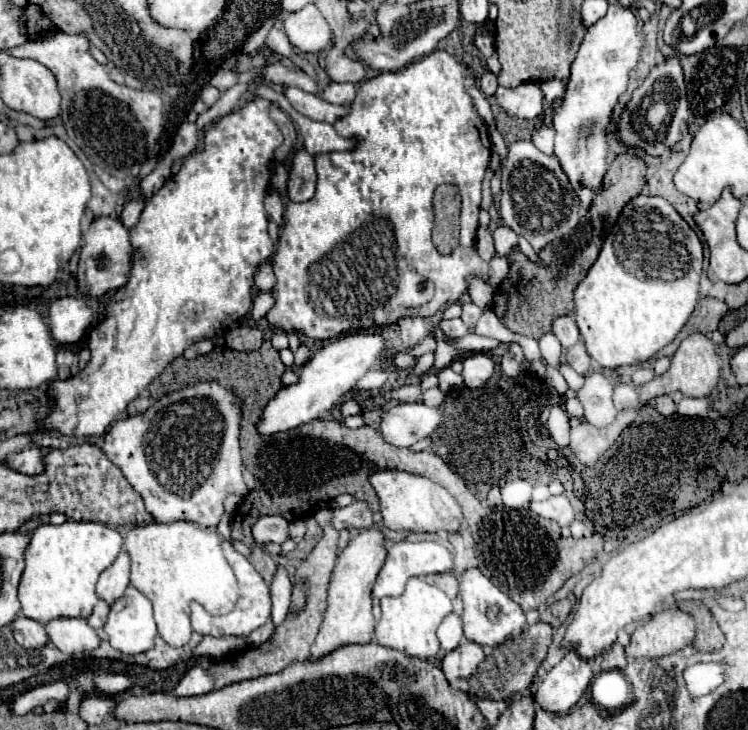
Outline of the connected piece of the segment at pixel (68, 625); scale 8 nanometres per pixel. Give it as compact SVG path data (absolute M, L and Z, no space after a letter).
M55 618L45 624L49 640L67 654L95 650L99 646L99 632L93 630L85 618Z

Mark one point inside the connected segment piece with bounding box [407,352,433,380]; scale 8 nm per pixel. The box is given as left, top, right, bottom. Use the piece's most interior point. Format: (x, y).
(425, 363)

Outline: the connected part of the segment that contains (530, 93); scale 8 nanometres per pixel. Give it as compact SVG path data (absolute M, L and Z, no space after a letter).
M523 82L515 88L499 86L495 100L507 114L515 118L535 120L543 114L543 92L537 82Z

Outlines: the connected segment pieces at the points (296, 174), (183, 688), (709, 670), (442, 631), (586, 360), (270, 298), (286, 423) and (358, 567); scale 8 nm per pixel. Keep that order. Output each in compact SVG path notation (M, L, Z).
M307 150L295 152L291 174L289 174L289 186L287 186L287 196L293 202L305 202L313 198L315 194L315 162L313 156Z
M193 666L177 684L175 694L177 696L199 696L213 690L213 678L209 672L201 666Z
M701 662L701 664L689 666L683 674L689 694L701 696L715 690L723 682L723 670L725 670L725 664L715 664L715 662Z
M451 612L451 614L445 616L445 620L441 622L441 626L437 628L437 640L439 640L439 644L441 644L441 648L445 652L455 650L459 644L465 642L461 616L457 612Z
M579 340L573 348L569 348L565 352L565 362L571 368L575 368L579 374L587 374L589 372L589 368L591 368L591 356L587 354L583 340Z
M269 290L269 292L259 292L259 296L255 298L255 302L253 302L253 310L251 310L251 318L253 320L261 320L267 312L269 312L269 308L275 304L275 296L273 296L273 290Z
M357 332L343 336L335 342L325 344L317 350L311 360L303 366L299 374L299 382L293 386L285 386L275 394L275 398L263 410L263 418L257 424L261 434L277 434L281 430L291 430L293 426L301 426L301 422L311 422L313 418L321 418L325 412L337 406L337 402L353 390L353 386L363 378L367 370L371 370L385 356L385 338L381 334Z
M373 528L361 530L347 548L339 554L335 570L331 574L331 584L327 592L327 610L321 622L319 634L311 646L309 660L321 660L323 656L331 654L333 650L347 646L347 644L367 644L373 640L375 618L371 614L371 588L375 578L385 562L385 536Z

